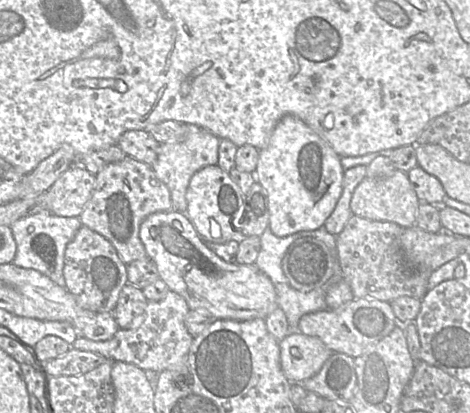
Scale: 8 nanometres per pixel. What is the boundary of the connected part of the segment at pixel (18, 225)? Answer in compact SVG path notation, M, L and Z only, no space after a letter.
M48 211L17 220L10 226L17 245L12 263L22 268L34 269L49 277L57 285L65 287L63 275L65 250L81 226L79 217L57 216Z

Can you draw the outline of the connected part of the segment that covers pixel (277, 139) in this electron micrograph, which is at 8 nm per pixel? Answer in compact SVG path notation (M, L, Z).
M285 115L276 124L267 146L259 150L256 181L263 187L268 197L269 228L278 237L316 230L324 226L342 194L344 170L340 156L316 132L294 115Z

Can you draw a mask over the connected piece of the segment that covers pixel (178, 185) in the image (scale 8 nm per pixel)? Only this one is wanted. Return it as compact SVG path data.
M187 124L186 136L183 141L161 144L158 157L151 165L151 168L156 176L168 187L174 210L186 213L186 191L190 179L201 168L217 164L219 144L219 137L195 124Z

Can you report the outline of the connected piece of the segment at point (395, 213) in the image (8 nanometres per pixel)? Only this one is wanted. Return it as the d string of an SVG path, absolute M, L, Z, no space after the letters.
M395 170L391 175L384 177L365 177L355 188L350 209L353 215L374 221L389 221L408 228L416 223L416 213L420 200L408 178L407 173Z

